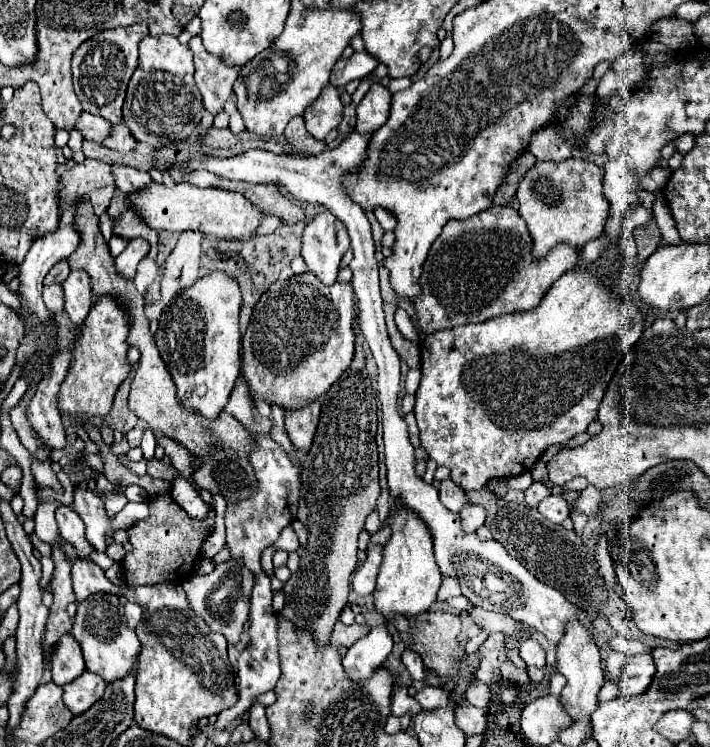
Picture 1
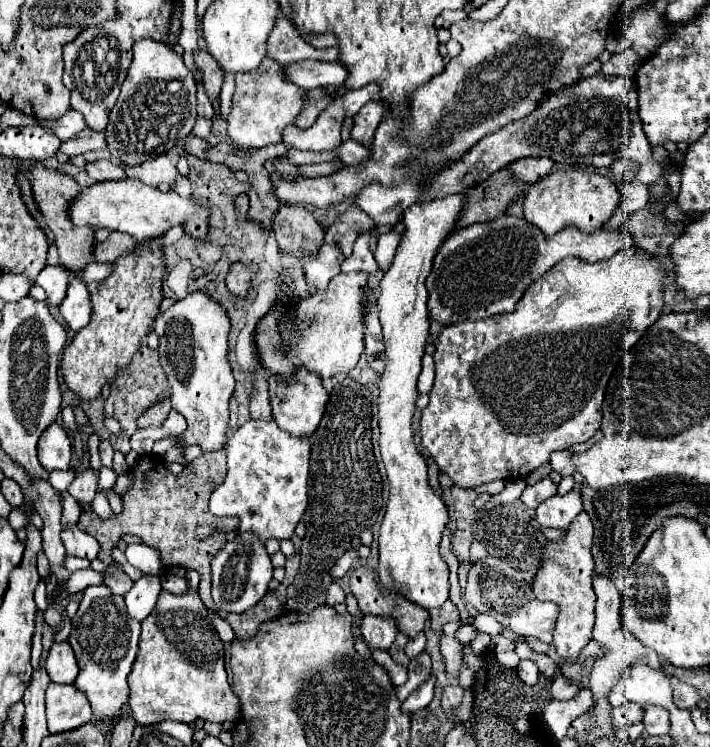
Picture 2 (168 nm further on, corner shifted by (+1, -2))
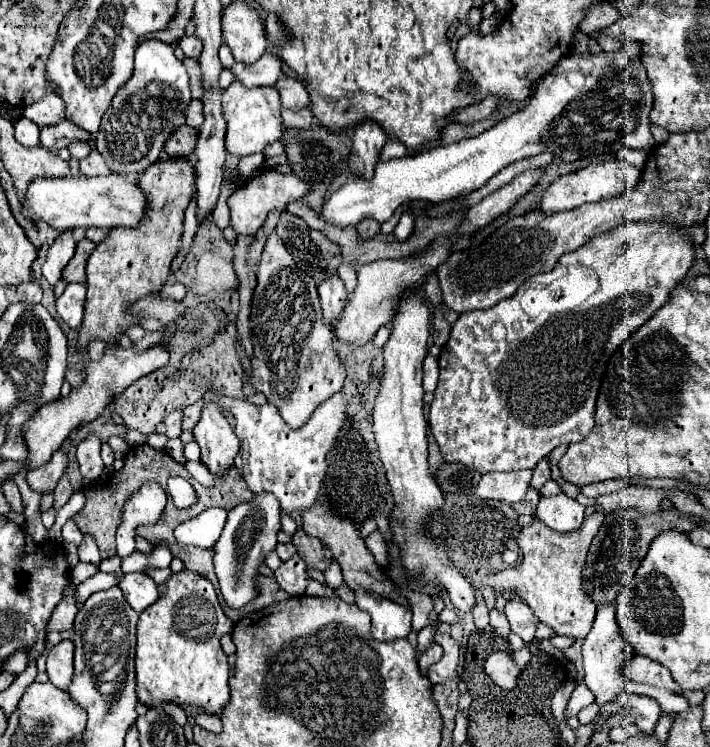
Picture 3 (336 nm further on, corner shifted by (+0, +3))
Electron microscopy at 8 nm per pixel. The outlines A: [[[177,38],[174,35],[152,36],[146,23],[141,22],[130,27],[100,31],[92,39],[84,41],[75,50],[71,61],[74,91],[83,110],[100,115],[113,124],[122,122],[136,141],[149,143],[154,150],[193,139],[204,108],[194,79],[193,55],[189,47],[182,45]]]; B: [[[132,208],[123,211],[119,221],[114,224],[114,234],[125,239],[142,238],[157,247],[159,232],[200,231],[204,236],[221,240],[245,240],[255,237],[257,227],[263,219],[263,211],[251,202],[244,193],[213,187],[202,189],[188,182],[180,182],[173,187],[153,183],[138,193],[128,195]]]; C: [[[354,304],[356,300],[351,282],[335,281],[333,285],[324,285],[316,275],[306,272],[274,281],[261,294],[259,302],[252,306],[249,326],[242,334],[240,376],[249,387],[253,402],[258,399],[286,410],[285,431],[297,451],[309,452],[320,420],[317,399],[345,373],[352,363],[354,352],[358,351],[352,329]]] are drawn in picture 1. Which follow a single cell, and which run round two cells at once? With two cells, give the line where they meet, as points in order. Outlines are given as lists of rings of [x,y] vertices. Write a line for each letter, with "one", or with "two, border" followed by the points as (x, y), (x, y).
A: two, border (150, 34), (147, 34), (137, 44), (137, 64), (126, 87), (121, 110), (122, 122)
B: two, border (132, 208), (140, 214), (148, 226), (159, 231)
C: two, border (317, 401), (314, 400), (307, 406), (286, 411)

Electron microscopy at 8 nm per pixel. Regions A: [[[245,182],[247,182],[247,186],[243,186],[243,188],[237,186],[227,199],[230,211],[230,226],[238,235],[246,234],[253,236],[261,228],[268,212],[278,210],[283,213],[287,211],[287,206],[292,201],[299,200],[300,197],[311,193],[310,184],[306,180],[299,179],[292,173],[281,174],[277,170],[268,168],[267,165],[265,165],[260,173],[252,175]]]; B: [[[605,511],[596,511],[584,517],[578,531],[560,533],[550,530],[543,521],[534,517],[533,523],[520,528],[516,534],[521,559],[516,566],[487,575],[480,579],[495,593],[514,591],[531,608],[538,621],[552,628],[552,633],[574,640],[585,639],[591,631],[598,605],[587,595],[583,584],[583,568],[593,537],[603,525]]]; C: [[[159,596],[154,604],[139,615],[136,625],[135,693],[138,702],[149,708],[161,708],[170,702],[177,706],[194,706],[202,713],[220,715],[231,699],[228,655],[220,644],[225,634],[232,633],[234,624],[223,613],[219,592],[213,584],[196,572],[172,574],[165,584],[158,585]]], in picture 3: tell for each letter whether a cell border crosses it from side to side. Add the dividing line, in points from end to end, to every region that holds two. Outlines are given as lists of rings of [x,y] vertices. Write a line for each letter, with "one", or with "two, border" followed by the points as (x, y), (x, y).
A: one
B: one
C: one

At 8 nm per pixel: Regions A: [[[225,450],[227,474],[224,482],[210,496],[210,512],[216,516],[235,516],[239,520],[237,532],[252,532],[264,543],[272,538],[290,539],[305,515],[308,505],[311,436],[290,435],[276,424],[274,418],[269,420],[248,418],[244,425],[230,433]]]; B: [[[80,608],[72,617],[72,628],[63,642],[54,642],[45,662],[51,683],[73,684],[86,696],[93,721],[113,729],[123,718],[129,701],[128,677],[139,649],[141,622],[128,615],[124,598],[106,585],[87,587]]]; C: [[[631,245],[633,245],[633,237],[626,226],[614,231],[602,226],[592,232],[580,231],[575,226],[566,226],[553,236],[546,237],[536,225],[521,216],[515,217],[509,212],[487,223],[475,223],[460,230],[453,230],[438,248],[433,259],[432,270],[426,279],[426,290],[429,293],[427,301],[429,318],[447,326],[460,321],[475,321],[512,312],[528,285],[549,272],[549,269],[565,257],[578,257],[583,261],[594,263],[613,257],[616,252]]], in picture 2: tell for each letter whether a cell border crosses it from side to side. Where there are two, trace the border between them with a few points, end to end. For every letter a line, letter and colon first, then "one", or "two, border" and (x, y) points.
A: one
B: two, border (67, 640), (74, 653), (78, 668), (73, 683)
C: one

